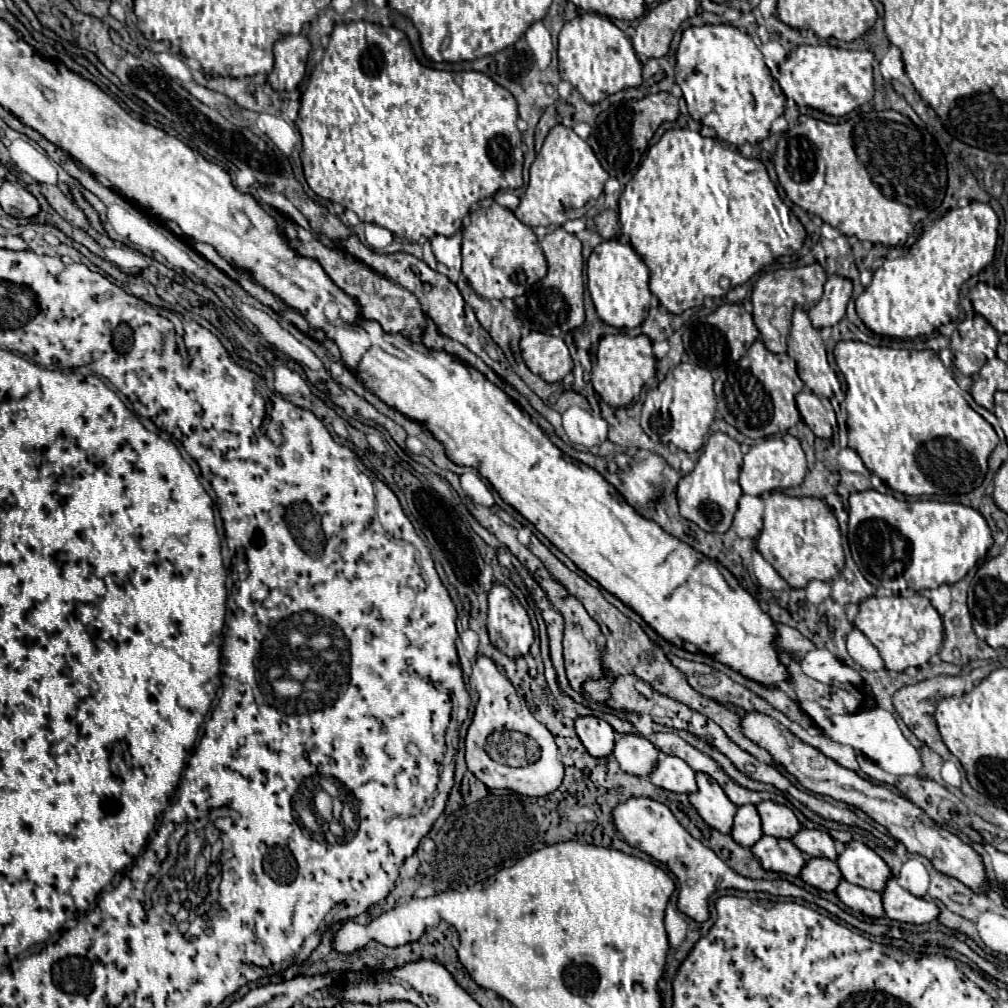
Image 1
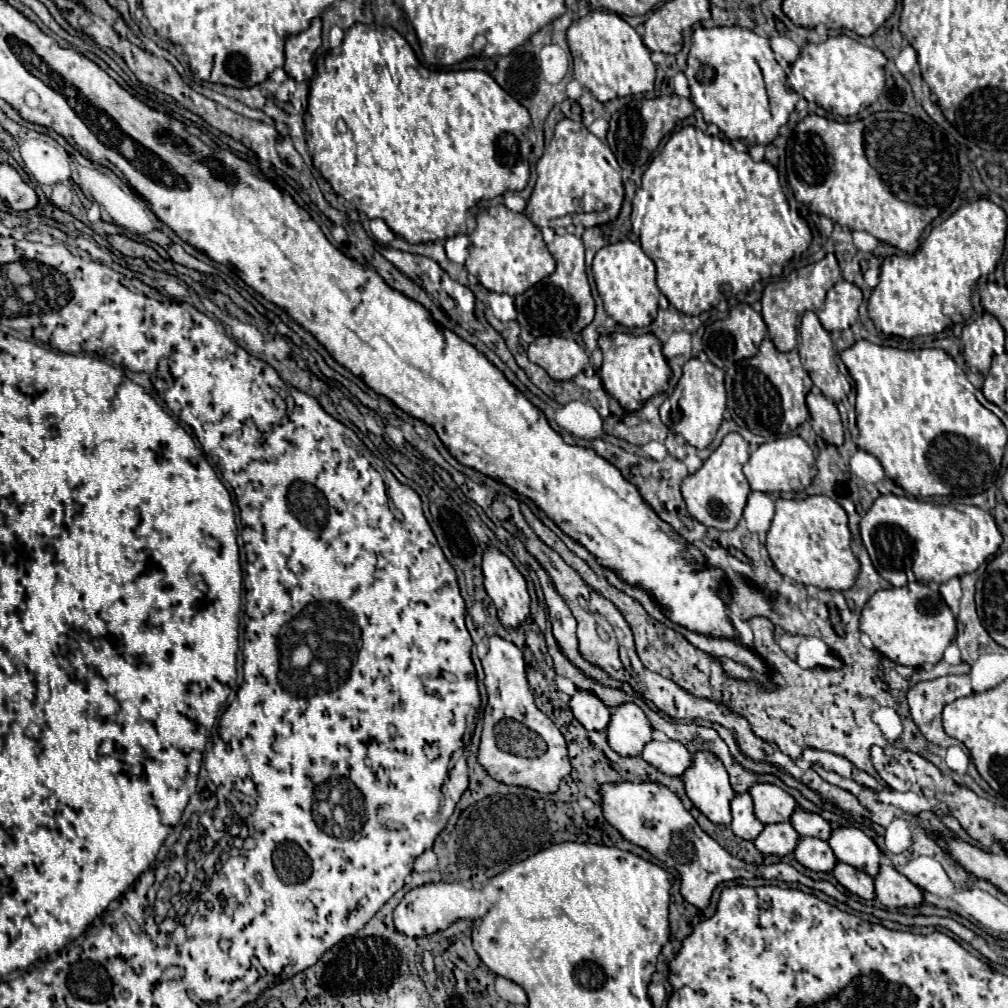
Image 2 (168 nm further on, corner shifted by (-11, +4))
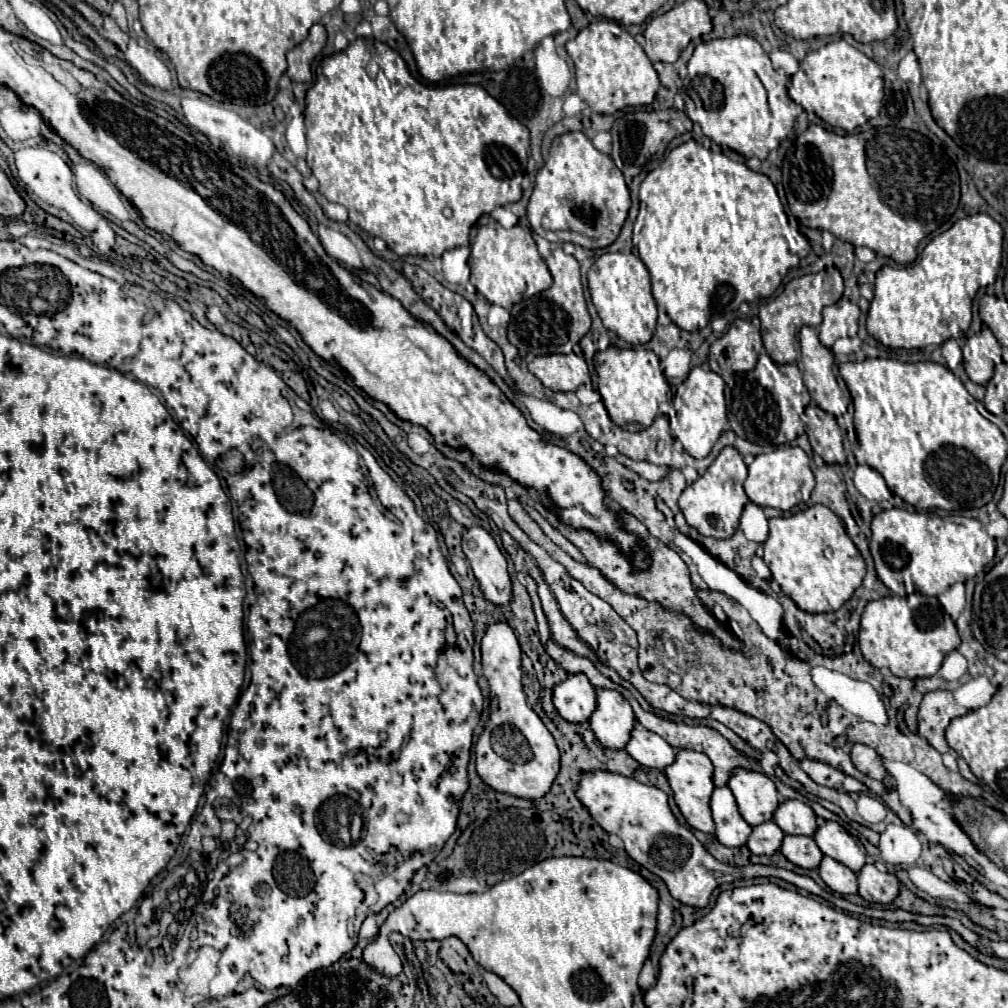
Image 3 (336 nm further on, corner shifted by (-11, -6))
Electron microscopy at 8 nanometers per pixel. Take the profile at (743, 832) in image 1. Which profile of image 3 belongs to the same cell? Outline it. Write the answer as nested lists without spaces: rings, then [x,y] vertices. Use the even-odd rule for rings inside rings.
[[[716,787],[710,799],[712,819],[716,823],[716,839],[726,847],[742,847],[752,833],[752,827],[738,813],[734,795],[728,787]]]

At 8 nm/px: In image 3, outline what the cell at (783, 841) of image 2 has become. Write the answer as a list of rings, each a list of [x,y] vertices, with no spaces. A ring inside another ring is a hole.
[[[774,821],[768,823],[760,823],[760,827],[754,827],[746,847],[754,853],[754,855],[772,855],[780,849],[784,839],[784,833],[780,831],[780,827],[776,827]]]

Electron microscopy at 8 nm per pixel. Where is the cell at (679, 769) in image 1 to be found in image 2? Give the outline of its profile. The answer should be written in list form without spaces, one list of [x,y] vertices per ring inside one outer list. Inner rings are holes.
[[[652,741],[644,747],[642,757],[670,777],[682,777],[684,769],[692,765],[692,755],[678,741]]]

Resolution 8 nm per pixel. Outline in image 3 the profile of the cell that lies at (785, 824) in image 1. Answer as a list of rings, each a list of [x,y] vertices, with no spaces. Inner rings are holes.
[[[744,767],[732,769],[728,787],[734,793],[738,811],[748,825],[770,821],[772,813],[780,805],[774,783],[758,771],[750,771]]]

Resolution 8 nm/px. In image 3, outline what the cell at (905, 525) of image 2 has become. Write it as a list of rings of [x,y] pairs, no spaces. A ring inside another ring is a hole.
[[[888,509],[872,521],[870,551],[876,573],[890,591],[906,595],[905,583],[912,582],[915,592],[940,595],[950,585],[976,577],[994,559],[996,543],[988,537],[984,525],[974,518]]]

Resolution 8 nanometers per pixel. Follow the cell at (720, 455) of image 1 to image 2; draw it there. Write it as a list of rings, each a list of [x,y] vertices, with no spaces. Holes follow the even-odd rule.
[[[728,433],[718,449],[704,461],[702,469],[688,475],[682,481],[682,497],[686,501],[688,513],[706,527],[714,529],[734,529],[746,507],[746,497],[750,495],[750,485],[742,473],[748,461],[748,443],[740,433]]]

